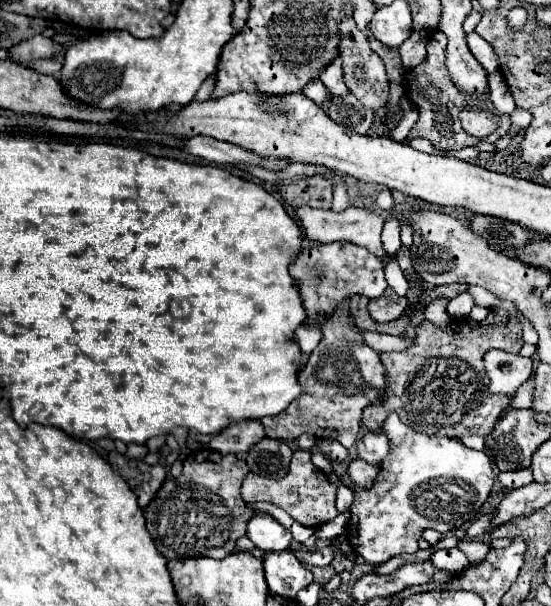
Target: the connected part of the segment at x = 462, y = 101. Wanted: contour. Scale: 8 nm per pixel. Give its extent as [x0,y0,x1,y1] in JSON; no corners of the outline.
[407,31,511,151]

